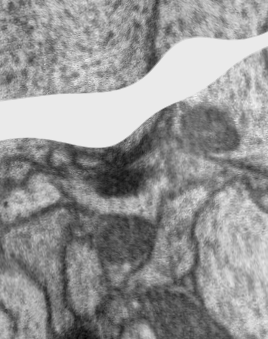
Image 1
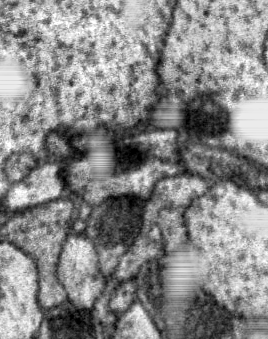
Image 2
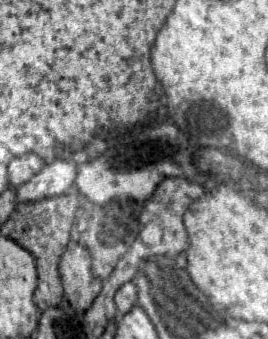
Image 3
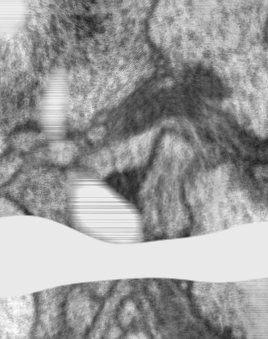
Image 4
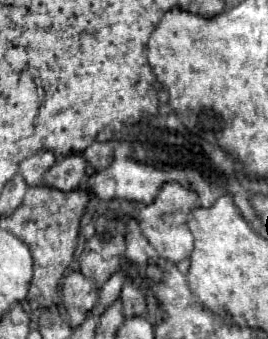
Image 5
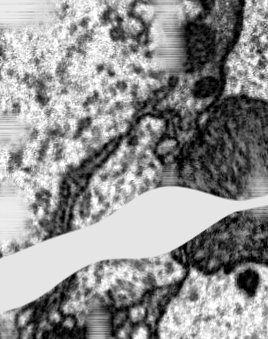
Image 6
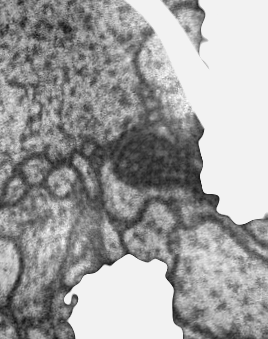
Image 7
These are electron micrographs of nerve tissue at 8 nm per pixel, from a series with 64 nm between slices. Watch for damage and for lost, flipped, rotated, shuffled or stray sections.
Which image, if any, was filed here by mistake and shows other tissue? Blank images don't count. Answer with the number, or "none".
6

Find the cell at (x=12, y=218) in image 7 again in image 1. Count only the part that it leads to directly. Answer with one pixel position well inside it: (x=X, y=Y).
(x=40, y=244)

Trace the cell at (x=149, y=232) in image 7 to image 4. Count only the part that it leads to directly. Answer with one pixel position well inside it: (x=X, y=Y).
(x=166, y=175)

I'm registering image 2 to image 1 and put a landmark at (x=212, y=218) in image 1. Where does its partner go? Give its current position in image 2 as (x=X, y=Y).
(x=209, y=209)

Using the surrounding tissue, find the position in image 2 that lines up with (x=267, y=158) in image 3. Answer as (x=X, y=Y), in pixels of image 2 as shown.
(x=267, y=158)

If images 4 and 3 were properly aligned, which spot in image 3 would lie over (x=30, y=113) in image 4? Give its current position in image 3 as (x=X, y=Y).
(x=32, y=141)

